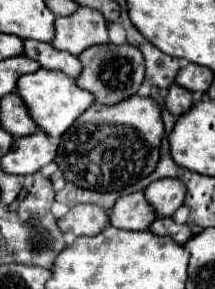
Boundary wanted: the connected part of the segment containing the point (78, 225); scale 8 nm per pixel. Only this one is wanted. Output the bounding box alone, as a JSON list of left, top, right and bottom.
[58,204,108,236]

